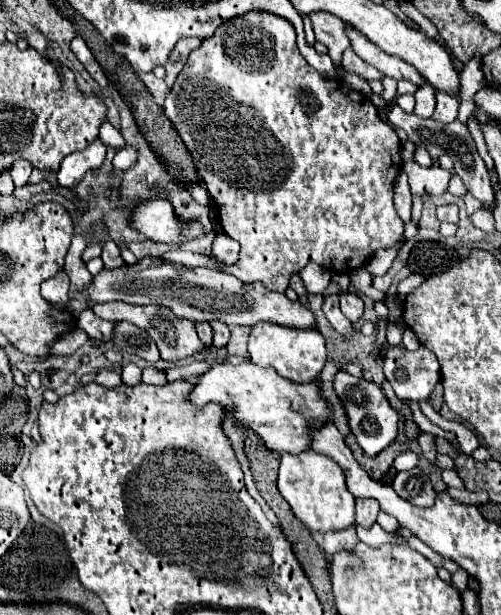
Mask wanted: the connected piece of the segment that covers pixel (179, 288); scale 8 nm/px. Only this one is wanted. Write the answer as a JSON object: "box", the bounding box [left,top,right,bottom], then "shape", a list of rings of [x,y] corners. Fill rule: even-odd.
{"box":[68,256,314,328],"shape":[[[146,256],[134,266],[120,266],[120,268],[104,268],[98,276],[94,276],[92,288],[84,294],[76,296],[68,302],[68,310],[74,316],[80,310],[88,308],[90,302],[112,302],[122,300],[130,304],[160,304],[172,308],[172,312],[180,318],[188,318],[192,322],[206,322],[206,320],[220,320],[224,324],[240,324],[240,326],[254,326],[260,320],[282,324],[288,328],[314,328],[312,312],[302,306],[300,302],[290,302],[284,294],[272,292],[264,288],[260,282],[242,282],[236,276],[222,274],[208,268],[190,268],[174,262],[166,262],[160,258]]]}

